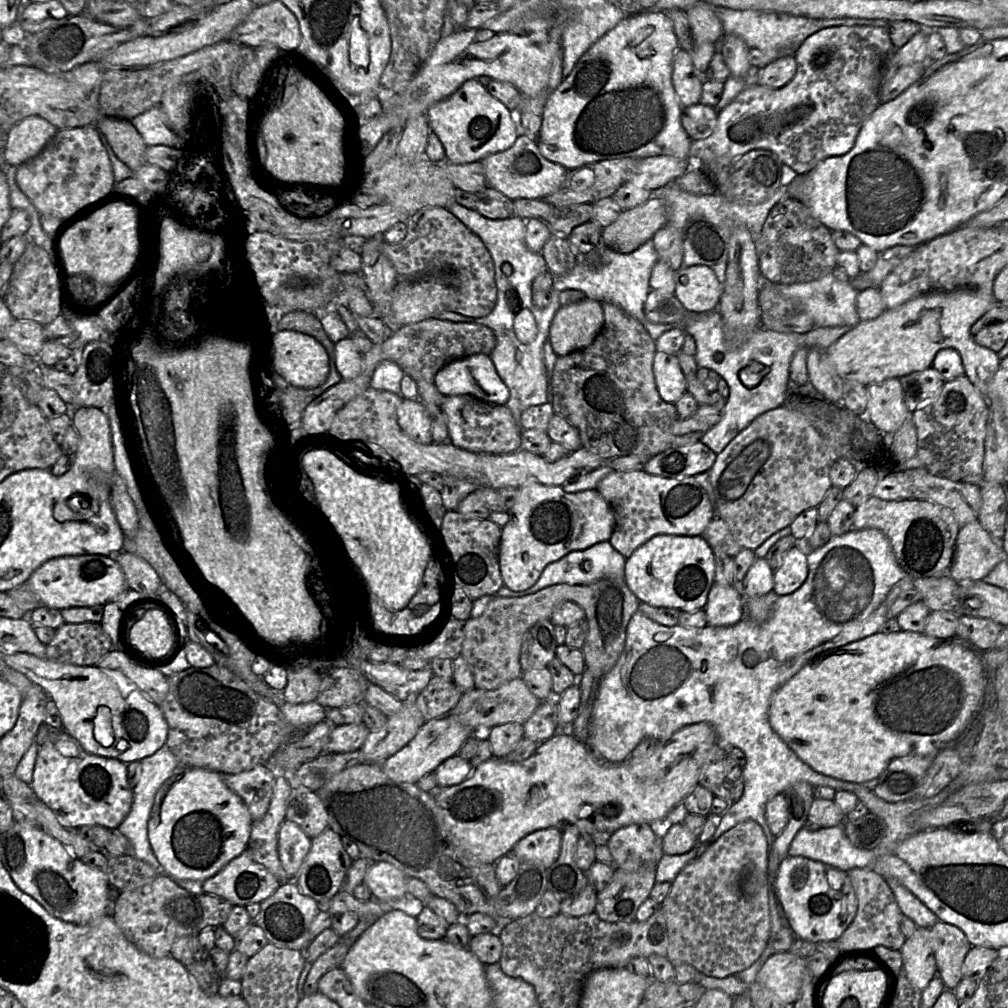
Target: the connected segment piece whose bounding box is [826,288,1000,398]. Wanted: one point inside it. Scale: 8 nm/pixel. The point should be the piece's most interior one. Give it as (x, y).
(902, 340)

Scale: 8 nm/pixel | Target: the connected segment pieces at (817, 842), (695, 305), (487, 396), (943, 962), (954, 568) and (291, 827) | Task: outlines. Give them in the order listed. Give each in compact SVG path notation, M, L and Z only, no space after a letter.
M842 824L818 831L802 827L793 838L788 855L810 858L843 871L853 868L872 869L875 861L873 850L857 848L850 842Z
M704 265L681 267L675 273L675 295L688 313L716 310L722 287L712 269Z
M486 354L448 363L436 373L434 384L444 396L470 395L496 405L505 405L510 396L508 387Z
M938 921L931 928L937 975L946 989L954 990L962 976L962 965L972 945L964 932L949 923Z
M976 520L960 528L948 575L955 581L981 580L1005 558L1002 540L994 540Z
M285 819L278 833L278 855L291 880L297 877L310 846L311 838L296 823Z

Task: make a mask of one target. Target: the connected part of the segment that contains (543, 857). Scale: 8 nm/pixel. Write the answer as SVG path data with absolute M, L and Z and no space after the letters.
M555 827L536 830L520 839L512 851L520 862L538 864L548 869L558 858L562 831Z

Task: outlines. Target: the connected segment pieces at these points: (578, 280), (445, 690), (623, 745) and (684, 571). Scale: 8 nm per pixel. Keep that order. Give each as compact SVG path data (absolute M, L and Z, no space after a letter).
M652 238L642 244L639 248L628 254L621 254L613 249L609 248L607 245L599 244L591 252L586 255L582 255L577 258L575 267L566 275L554 276L553 287L558 291L566 289L575 289L582 291L587 298L593 299L600 303L611 302L616 306L620 307L626 313L637 319L645 327L651 338L656 341L663 333L670 330L673 327L680 326L677 325L667 325L667 324L655 324L648 321L644 314L644 304L646 302L648 293L650 292L650 277L655 263L658 261L658 255L654 247Z
M433 675L426 688L416 695L416 706L423 720L429 721L446 715L462 694L453 680Z
M869 528L869 529L863 529L863 530L855 530L852 529L849 532L840 535L840 536L832 536L830 538L830 540L821 548L818 548L816 550L811 550L811 551L807 551L807 565L808 565L808 574L807 574L807 578L804 581L804 583L793 593L791 594L787 594L787 595L782 595L782 596L778 596L778 599L775 603L774 606L774 612L772 617L764 622L764 623L756 623L746 617L743 617L738 623L732 625L732 626L726 626L726 627L717 627L717 626L710 626L707 625L703 628L686 628L686 627L682 627L680 625L675 625L675 626L664 626L661 625L657 622L654 622L653 620L647 618L644 614L642 614L640 611L636 611L631 619L629 620L629 623L627 625L626 628L626 639L625 639L625 645L624 645L624 649L618 659L618 661L616 662L616 664L614 665L614 667L602 678L600 684L599 684L599 688L598 688L598 695L596 698L596 701L594 703L593 706L593 710L591 713L591 716L588 720L588 737L587 737L587 746L598 755L598 757L601 757L602 759L608 761L611 764L618 764L621 763L623 761L625 761L633 752L633 750L638 746L638 744L644 739L644 738L654 738L656 740L658 740L659 742L665 742L666 740L668 740L676 731L678 731L679 729L690 725L690 724L696 724L696 723L700 723L700 722L706 722L708 724L710 724L717 735L717 745L722 748L722 749L729 749L729 748L739 748L741 749L745 756L746 756L746 763L745 765L742 767L742 779L744 782L744 792L743 795L741 796L741 798L739 799L739 801L733 803L732 805L730 805L728 807L728 809L725 811L725 813L719 817L719 824L714 832L714 834L712 835L712 837L710 838L710 840L706 843L706 844L711 844L713 842L715 842L723 833L725 833L726 831L728 831L729 829L731 829L732 827L734 827L735 825L739 824L740 822L747 820L747 819L751 819L754 820L755 822L757 822L762 830L764 831L765 837L766 837L766 841L767 841L767 857L768 857L768 852L770 850L770 847L773 845L773 840L775 838L775 836L772 835L770 828L767 824L767 820L766 820L766 816L765 816L765 807L766 807L766 803L768 802L769 799L771 799L773 796L775 796L778 793L784 793L784 791L790 787L791 785L797 783L797 782L807 782L808 784L810 784L813 788L817 787L817 786L824 786L827 785L831 788L834 788L836 791L838 790L846 790L846 791L851 791L853 793L853 785L857 785L857 786L865 786L862 783L855 783L855 782L850 782L850 781L845 781L845 780L840 780L831 776L827 776L824 774L821 774L815 770L813 770L810 766L808 766L807 764L805 764L790 748L789 746L773 731L773 729L770 726L769 720L768 720L768 711L769 711L769 706L770 706L770 701L771 698L773 696L773 694L783 685L785 684L790 678L792 678L807 662L809 662L814 656L816 656L819 653L822 653L824 651L827 650L831 650L834 648L838 648L841 646L844 646L850 642L859 640L863 637L866 637L868 635L874 634L876 632L879 631L880 627L882 626L883 623L885 623L885 621L888 619L888 611L891 607L891 605L893 604L893 602L895 601L895 599L898 597L898 595L908 589L909 587L912 586L912 584L914 583L914 578L912 576L910 576L908 573L906 573L898 564L896 557L894 555L891 543L888 539L888 537L880 530L875 529L875 528Z
M660 534L639 546L626 558L624 579L640 602L694 612L704 609L714 583L714 574L714 554L702 536Z

